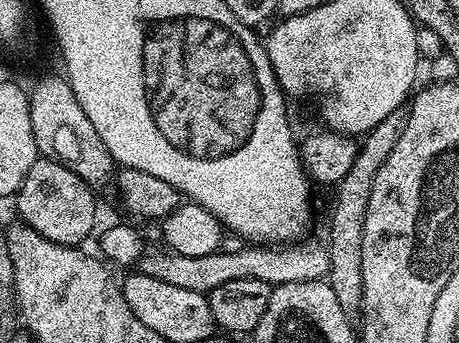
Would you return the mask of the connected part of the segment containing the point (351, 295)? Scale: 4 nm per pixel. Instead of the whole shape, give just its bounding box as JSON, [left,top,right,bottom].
[327,110,404,319]

